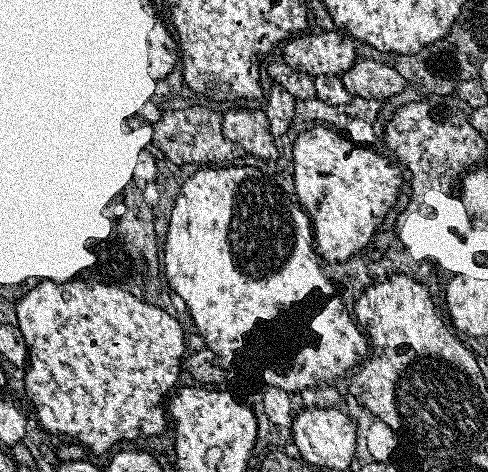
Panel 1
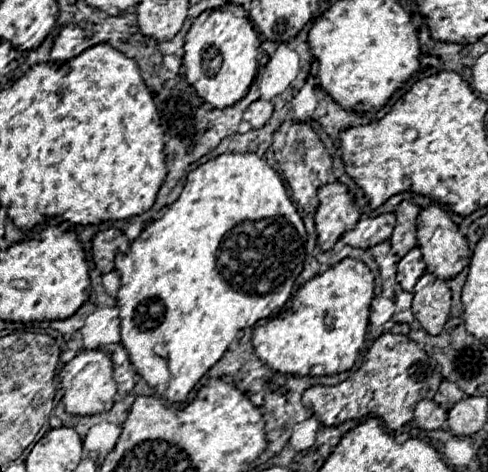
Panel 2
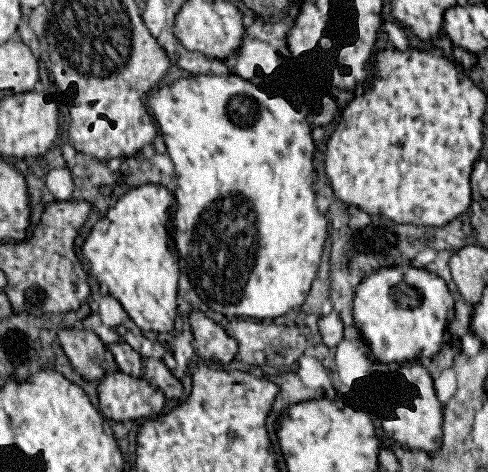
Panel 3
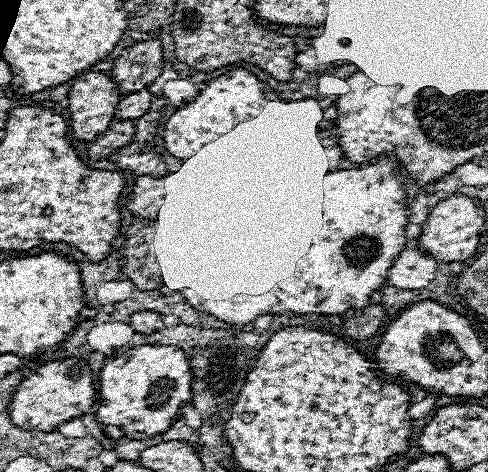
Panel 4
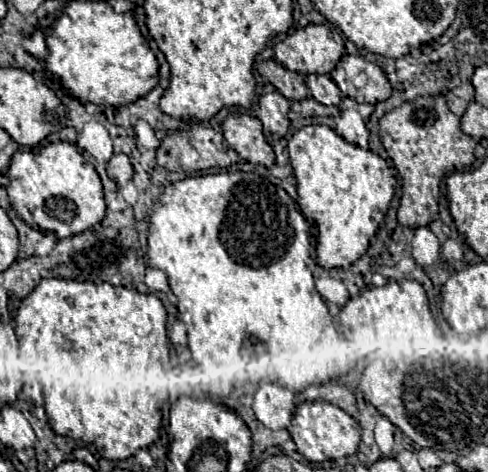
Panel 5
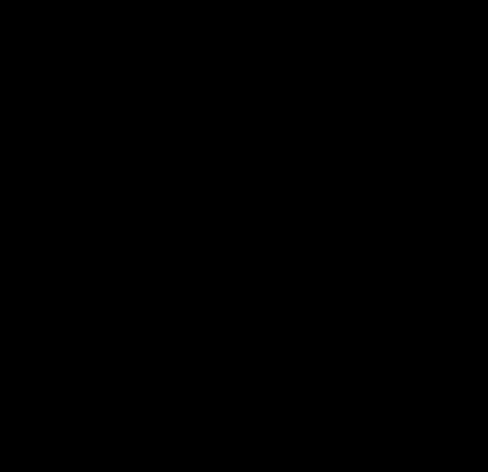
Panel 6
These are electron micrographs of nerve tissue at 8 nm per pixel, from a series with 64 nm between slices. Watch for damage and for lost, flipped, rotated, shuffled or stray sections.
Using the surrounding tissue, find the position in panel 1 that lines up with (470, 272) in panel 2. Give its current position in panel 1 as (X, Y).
(356, 36)

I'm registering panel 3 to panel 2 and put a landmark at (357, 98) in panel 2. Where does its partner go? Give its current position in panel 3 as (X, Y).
(292, 420)

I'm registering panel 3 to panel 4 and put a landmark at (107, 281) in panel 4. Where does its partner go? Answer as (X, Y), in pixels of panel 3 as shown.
(300, 377)

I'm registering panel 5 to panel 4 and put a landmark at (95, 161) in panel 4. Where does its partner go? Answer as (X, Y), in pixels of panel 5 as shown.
(259, 71)

